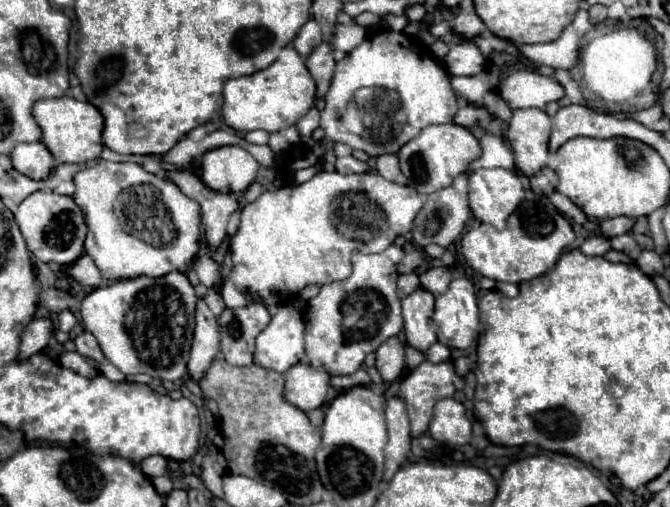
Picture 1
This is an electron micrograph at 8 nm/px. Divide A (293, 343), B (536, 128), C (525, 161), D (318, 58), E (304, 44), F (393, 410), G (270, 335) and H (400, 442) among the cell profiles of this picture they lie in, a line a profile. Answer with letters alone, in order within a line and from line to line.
A G
B C
D
E
F H

